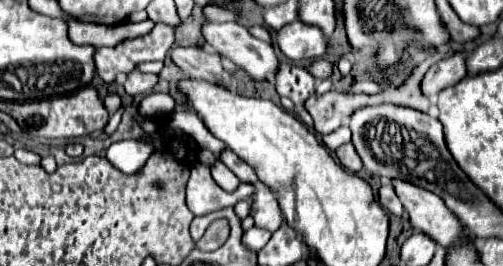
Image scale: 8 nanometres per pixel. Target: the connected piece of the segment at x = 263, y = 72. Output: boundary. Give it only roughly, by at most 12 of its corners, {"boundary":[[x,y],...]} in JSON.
{"boundary":[[205,23],[205,41],[253,81],[279,71],[267,41],[239,23]]}

